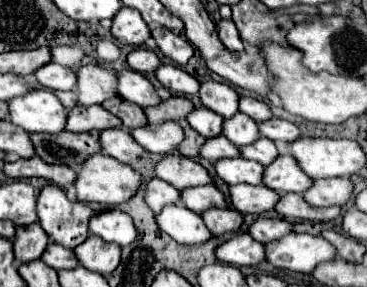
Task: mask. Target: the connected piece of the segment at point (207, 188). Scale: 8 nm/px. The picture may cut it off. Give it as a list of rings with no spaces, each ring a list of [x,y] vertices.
[[[204,185],[204,187],[194,187],[194,189],[184,189],[182,191],[182,203],[194,211],[194,213],[204,213],[212,207],[226,209],[226,197],[216,185]]]

